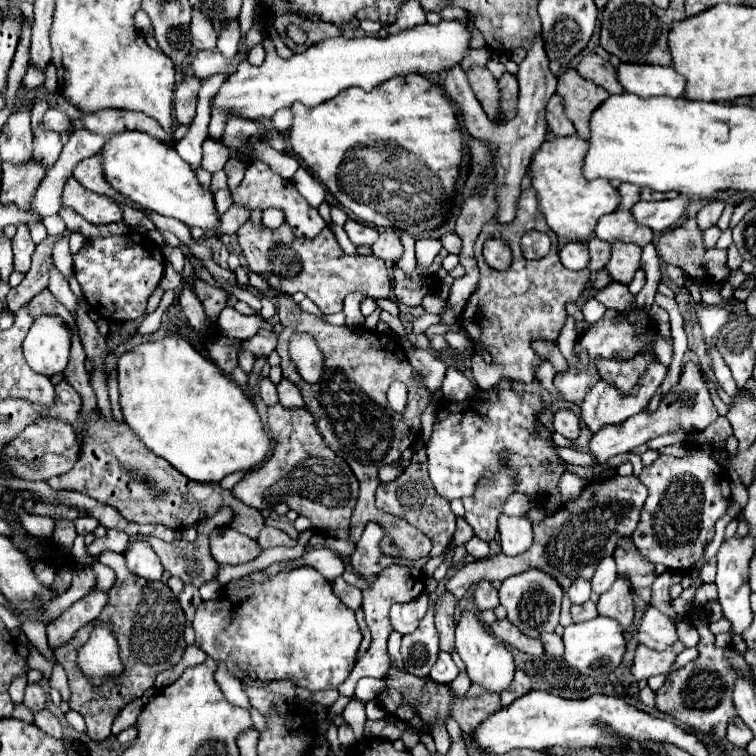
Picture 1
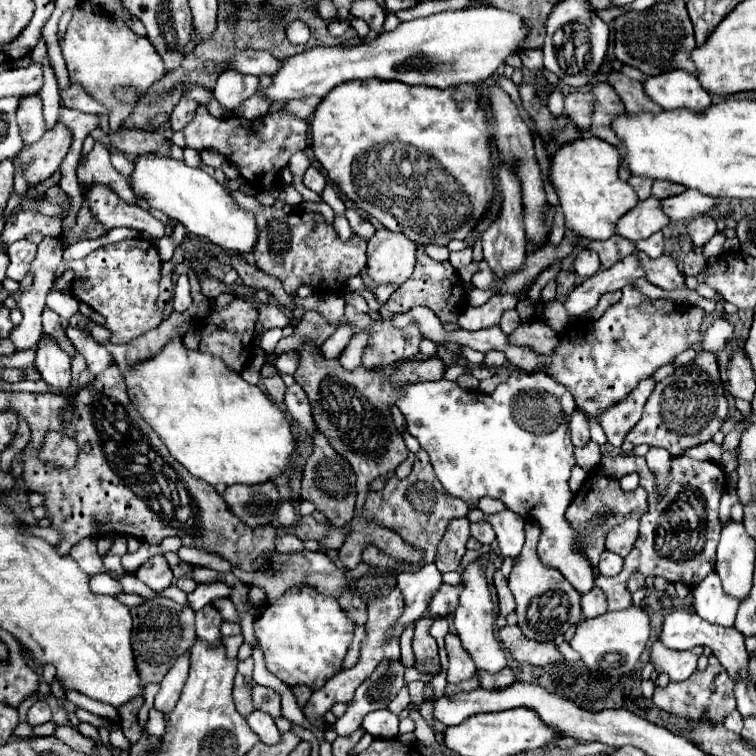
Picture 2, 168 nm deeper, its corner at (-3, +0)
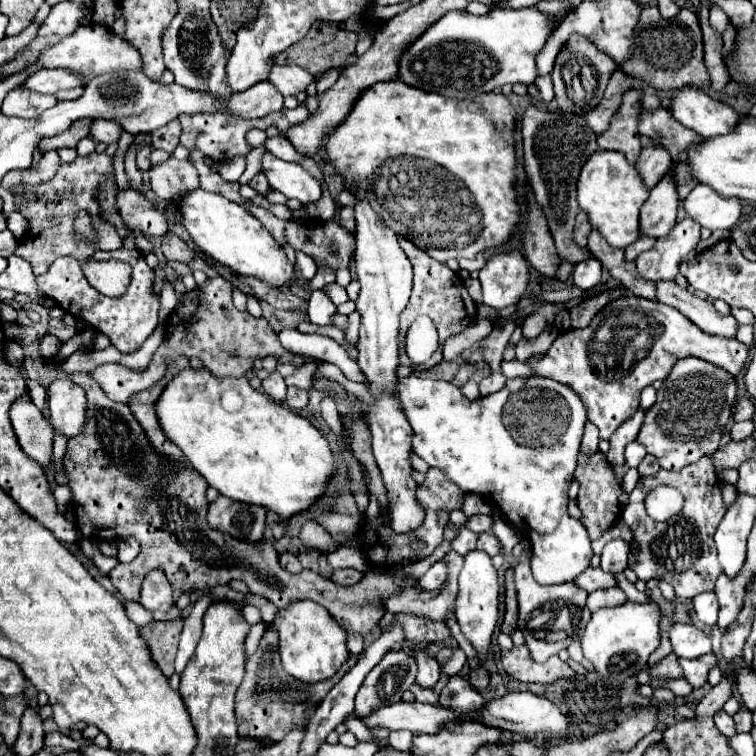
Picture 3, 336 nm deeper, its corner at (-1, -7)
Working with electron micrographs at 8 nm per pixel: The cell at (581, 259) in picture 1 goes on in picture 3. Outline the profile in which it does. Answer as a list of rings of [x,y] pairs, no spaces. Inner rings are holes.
[[[586,259],[586,261],[580,261],[576,267],[574,267],[574,273],[572,273],[572,283],[582,289],[582,291],[590,291],[594,289],[596,285],[600,285],[600,277],[602,277],[602,265],[600,261],[596,259]]]

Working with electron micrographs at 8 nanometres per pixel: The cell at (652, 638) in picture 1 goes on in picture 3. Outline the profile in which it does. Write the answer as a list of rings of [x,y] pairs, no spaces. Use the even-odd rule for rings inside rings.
[[[674,625],[670,631],[670,641],[674,653],[684,659],[696,659],[712,651],[710,637],[694,625]]]

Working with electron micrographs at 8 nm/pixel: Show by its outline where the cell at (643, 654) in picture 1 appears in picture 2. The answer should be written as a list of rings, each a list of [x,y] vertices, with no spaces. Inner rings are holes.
[[[654,642],[650,652],[650,662],[654,664],[654,672],[668,674],[672,682],[682,682],[696,670],[696,662],[700,654],[702,654],[702,646],[678,652],[662,646],[660,642]]]

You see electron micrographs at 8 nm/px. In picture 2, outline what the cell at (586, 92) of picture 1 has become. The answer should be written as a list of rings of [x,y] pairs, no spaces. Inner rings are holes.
[[[596,82],[590,92],[594,94],[590,134],[596,136],[596,138],[600,138],[600,140],[606,140],[612,146],[620,146],[620,140],[616,138],[614,130],[610,128],[610,122],[612,122],[614,114],[624,112],[622,100],[614,92],[614,88],[608,86],[606,82]]]

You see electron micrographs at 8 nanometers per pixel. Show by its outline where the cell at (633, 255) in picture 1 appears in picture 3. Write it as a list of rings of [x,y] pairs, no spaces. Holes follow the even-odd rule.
[[[658,281],[656,289],[660,303],[678,309],[702,331],[720,337],[736,337],[738,331],[736,319],[732,315],[720,315],[712,303],[694,297],[690,291],[678,287],[674,281]]]

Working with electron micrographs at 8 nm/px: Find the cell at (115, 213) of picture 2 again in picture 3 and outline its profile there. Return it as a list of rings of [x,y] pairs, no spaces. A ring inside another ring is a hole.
[[[128,189],[118,191],[118,211],[128,229],[138,229],[150,237],[162,237],[168,231],[168,217],[158,205],[146,199],[142,193]]]

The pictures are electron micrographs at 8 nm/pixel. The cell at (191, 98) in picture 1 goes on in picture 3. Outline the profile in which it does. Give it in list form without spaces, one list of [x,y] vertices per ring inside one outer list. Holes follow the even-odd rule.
[[[174,119],[168,125],[152,131],[150,135],[152,135],[152,147],[154,149],[162,149],[162,151],[166,151],[166,153],[172,155],[174,149],[176,149],[176,145],[178,145],[180,123],[178,123],[178,119]]]

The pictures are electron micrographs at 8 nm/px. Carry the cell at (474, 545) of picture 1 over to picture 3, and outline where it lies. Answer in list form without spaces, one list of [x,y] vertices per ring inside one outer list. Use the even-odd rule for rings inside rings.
[[[462,527],[462,529],[460,529],[458,539],[454,539],[454,541],[450,543],[450,549],[452,549],[452,551],[456,551],[458,555],[466,555],[468,551],[476,549],[476,541],[478,541],[478,535],[476,535],[476,533],[472,533],[470,529]]]

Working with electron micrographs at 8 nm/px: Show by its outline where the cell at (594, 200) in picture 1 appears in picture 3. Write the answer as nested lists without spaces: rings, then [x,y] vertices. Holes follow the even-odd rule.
[[[598,151],[582,167],[578,179],[578,205],[588,213],[590,225],[598,229],[612,247],[624,249],[638,241],[640,235],[640,207],[648,199],[648,187],[642,183],[636,167],[626,161],[622,153]]]

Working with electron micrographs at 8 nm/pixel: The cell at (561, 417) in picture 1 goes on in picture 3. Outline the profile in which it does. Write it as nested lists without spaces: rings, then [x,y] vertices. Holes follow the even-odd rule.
[[[586,423],[586,431],[584,431],[580,451],[584,455],[594,455],[598,451],[598,427],[594,427],[592,423]]]

